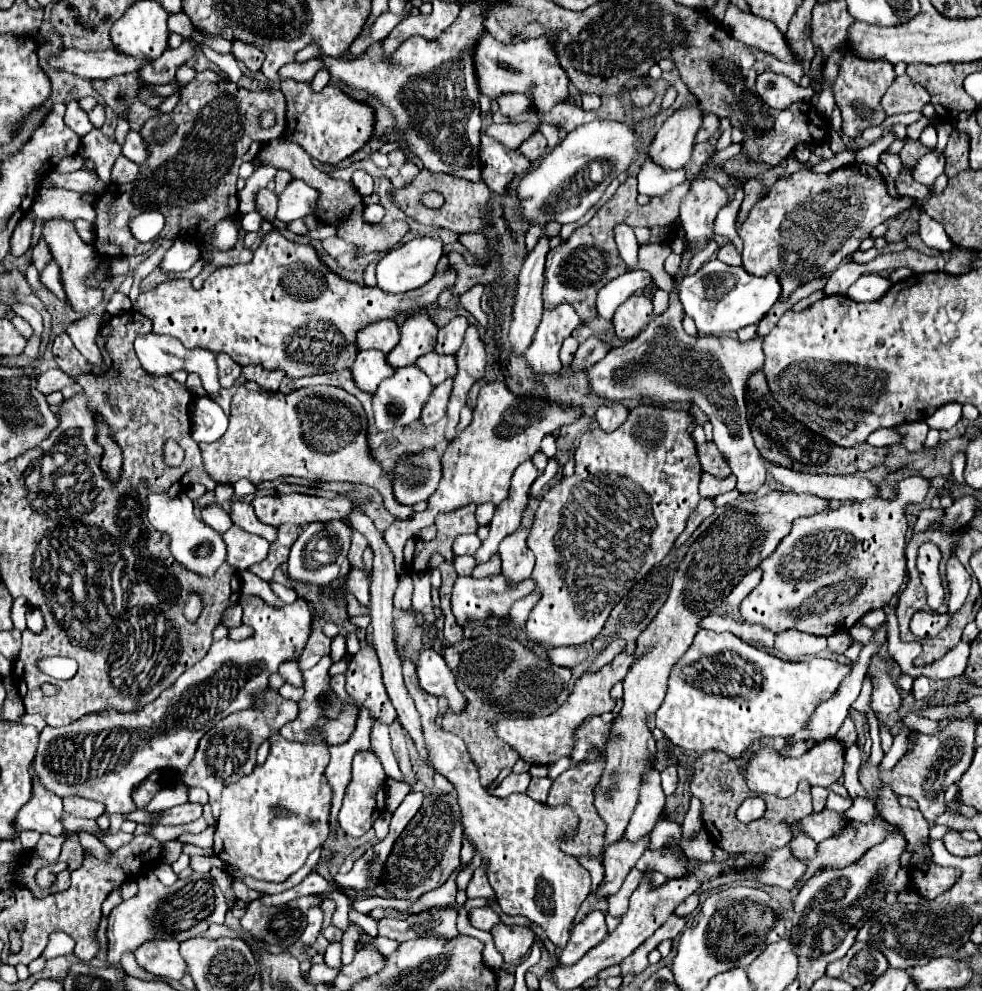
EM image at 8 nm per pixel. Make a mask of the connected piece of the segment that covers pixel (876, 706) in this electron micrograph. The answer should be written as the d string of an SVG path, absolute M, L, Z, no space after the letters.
M887 672L873 678L871 710L877 714L891 714L899 710L899 704L901 704L901 692L895 686L895 680Z

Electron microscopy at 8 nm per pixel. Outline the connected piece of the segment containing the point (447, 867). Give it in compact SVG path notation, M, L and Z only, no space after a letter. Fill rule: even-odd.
M429 794L423 800L421 810L407 824L405 832L393 844L389 860L383 866L381 884L395 898L417 900L421 894L435 890L447 882L451 872L459 866L461 850L461 812L453 794Z

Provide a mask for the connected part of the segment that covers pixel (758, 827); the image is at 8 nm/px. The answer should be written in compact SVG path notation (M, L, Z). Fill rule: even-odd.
M705 752L701 754L695 762L693 762L693 774L691 774L691 794L697 796L701 800L701 818L707 826L711 826L711 830L715 830L715 838L717 838L717 846L729 854L745 854L745 852L769 852L773 848L781 848L787 846L791 842L791 828L789 824L805 818L807 814L811 814L811 792L809 792L809 784L801 782L797 792L789 798L775 798L775 796L767 796L767 816L749 822L749 824L741 824L735 818L735 810L739 808L739 804L753 796L755 792L751 792L745 784L745 778L739 774L739 763L743 763L743 768L747 766L746 759L729 758L725 756L725 752ZM727 786L729 790L723 792L721 788Z

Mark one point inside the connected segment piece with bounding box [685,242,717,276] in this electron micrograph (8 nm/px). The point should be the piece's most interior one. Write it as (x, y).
(700, 258)

